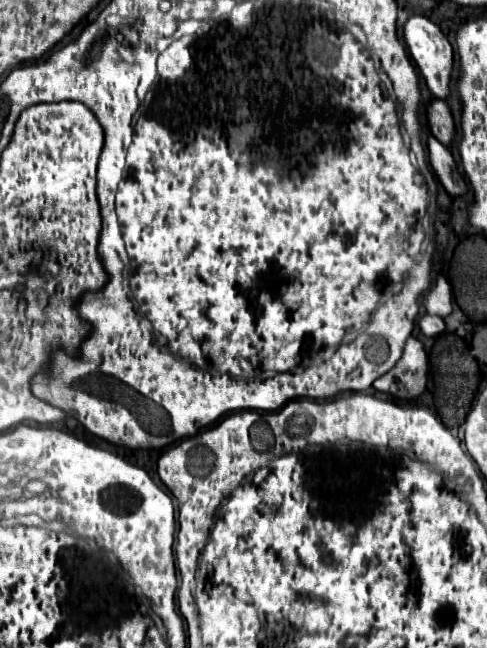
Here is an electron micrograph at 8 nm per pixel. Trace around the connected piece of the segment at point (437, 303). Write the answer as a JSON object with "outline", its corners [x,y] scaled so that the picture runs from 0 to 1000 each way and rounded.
{"outline":[[[908,424],[895,427],[887,446],[875,452],[871,474],[875,474],[879,483],[903,486],[903,489],[916,489],[928,480],[928,449],[924,449],[924,437]]]}

